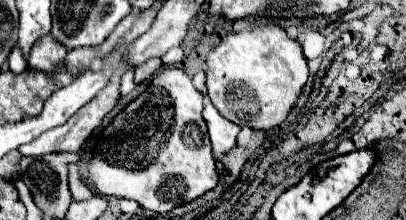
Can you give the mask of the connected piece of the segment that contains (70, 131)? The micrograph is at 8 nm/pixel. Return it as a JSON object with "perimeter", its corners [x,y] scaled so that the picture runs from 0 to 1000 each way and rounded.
{"perimeter":[[[291,323],[276,359],[271,359],[271,377],[266,377],[266,395],[256,395],[222,468],[212,468],[212,486],[202,486],[182,532],[172,532],[158,568],[148,568],[148,577],[133,577],[133,586],[123,586],[123,595],[113,595],[113,605],[103,605],[94,632],[84,632],[79,650],[69,650],[69,659],[54,659],[44,686],[59,705],[59,714],[99,714],[99,705],[113,705],[113,695],[153,695],[153,686],[167,686],[167,695],[192,695],[197,686],[197,668],[202,668],[202,650],[212,641],[212,623],[251,559],[251,541],[261,532],[261,514],[271,514],[276,495],[281,495],[281,477],[286,477],[286,459],[291,459],[291,395],[296,395],[296,341],[300,341],[300,323]]]}

